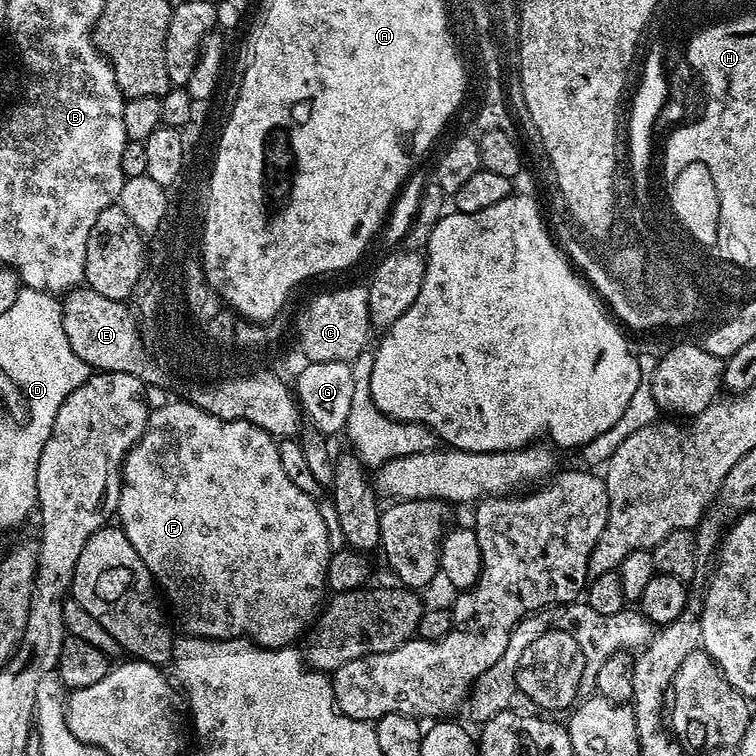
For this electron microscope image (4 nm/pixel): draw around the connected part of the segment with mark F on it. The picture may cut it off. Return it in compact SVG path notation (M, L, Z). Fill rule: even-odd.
M180 398L173 401L173 404L164 404L161 408L153 407L149 411L146 430L126 454L124 466L120 469L119 527L124 529L130 546L138 550L138 558L146 562L153 581L162 589L163 595L172 599L172 604L188 631L185 633L206 640L247 638L259 644L261 648L282 648L291 645L292 639L296 635L299 637L309 627L310 621L317 615L325 599L323 588L326 588L328 578L328 561L334 551L334 545L328 541L329 521L319 512L314 497L302 494L302 490L298 490L298 486L294 486L294 482L286 478L286 470L282 470L280 449L269 432L245 420L223 420L202 410L197 404L185 402Z

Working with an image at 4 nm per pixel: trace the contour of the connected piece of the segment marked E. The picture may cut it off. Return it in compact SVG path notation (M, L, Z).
M77 286L63 293L62 307L62 326L66 330L66 338L70 338L74 354L78 354L78 358L82 358L82 362L86 362L89 369L101 372L136 372L137 369L152 372L151 362L146 362L144 352L140 352L140 344L136 344L132 320L128 320L128 312L124 312L124 308L116 308L116 300L102 298L102 294L98 294L90 287Z

